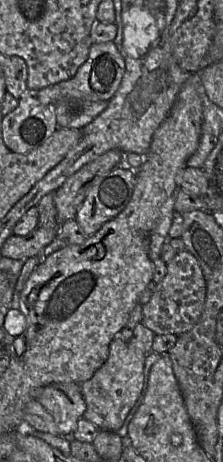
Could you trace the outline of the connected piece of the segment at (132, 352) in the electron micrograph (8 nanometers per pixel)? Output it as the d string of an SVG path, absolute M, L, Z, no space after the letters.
M119 336L111 341L105 363L89 380L80 384L86 402L83 415L86 420L102 430L117 432L122 427L142 391L146 356L141 347L126 342Z

